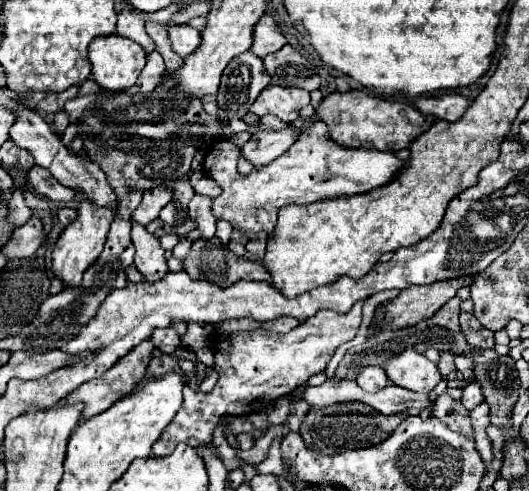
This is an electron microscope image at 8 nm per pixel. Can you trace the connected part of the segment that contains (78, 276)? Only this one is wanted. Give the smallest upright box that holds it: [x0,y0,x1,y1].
[52,198,116,286]

